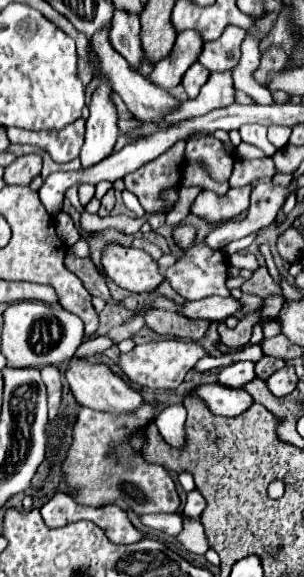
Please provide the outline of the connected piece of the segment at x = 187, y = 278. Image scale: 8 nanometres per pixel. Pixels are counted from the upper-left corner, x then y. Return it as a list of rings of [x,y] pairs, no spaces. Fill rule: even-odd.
[[[180,225],[180,229],[174,229],[174,239],[180,247],[186,247],[186,255],[180,257],[174,267],[166,269],[166,277],[168,277],[170,285],[174,287],[174,291],[178,291],[188,301],[204,299],[204,297],[210,297],[210,295],[228,297],[230,291],[224,285],[226,283],[226,269],[228,269],[228,257],[222,251],[208,249],[204,243],[192,245],[194,235],[196,235],[196,231],[190,225]]]

